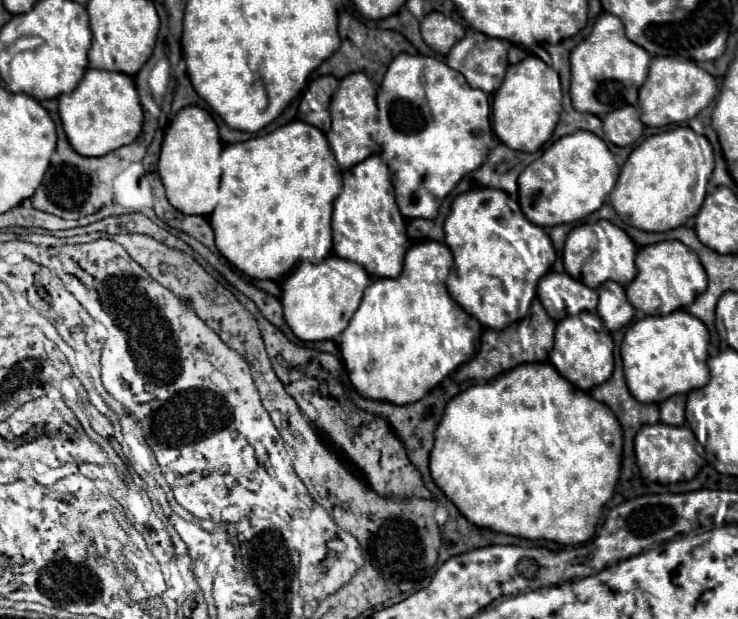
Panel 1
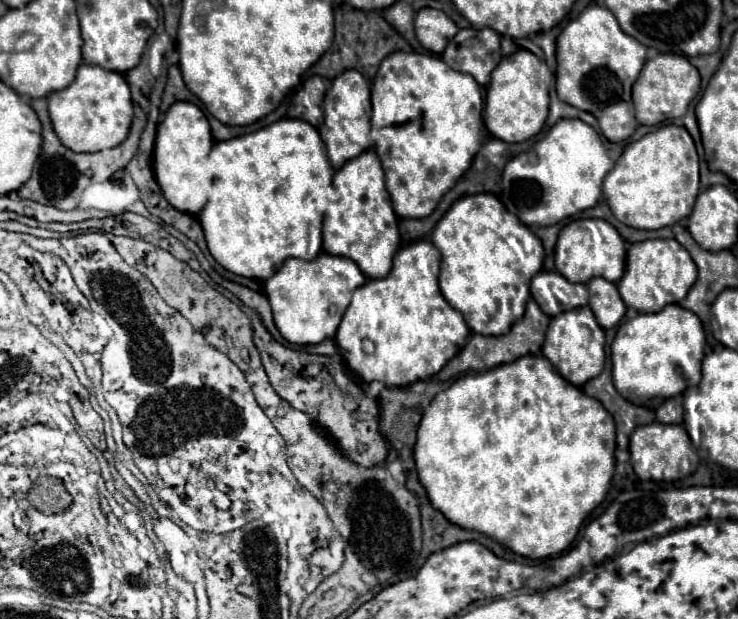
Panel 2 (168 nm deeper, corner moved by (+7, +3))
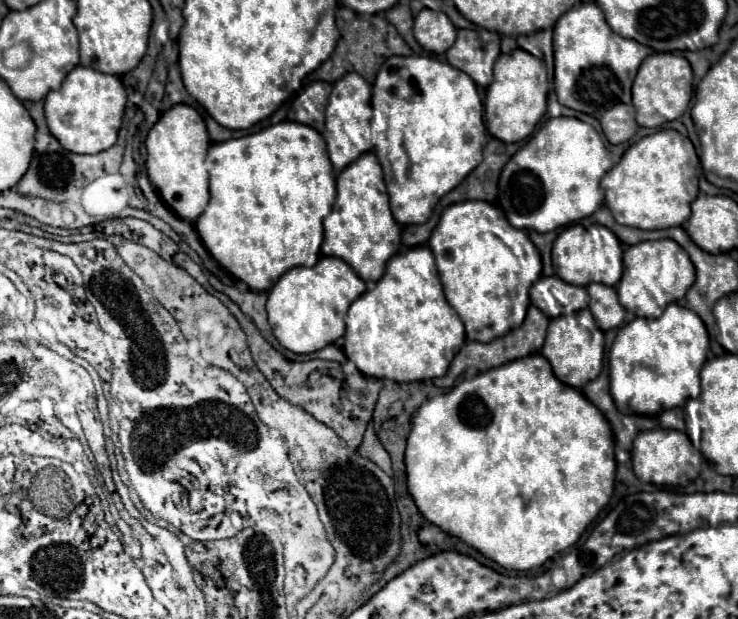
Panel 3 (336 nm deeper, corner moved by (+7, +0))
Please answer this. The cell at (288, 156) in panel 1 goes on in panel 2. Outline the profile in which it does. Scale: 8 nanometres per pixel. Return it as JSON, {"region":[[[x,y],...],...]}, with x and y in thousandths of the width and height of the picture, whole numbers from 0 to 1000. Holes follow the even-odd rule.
{"region":[[[382,191],[377,197],[371,197],[371,200],[366,200],[366,204],[351,208],[350,213],[331,216],[331,220],[322,220],[322,223],[314,223],[314,226],[291,229],[285,246],[285,260],[287,268],[282,275],[290,284],[287,288],[287,313],[282,320],[282,330],[271,342],[268,355],[271,355],[271,365],[276,372],[282,404],[285,404],[285,410],[290,414],[290,420],[298,430],[304,430],[309,439],[317,439],[322,446],[333,446],[333,449],[344,449],[344,452],[363,452],[382,430],[382,423],[388,417],[423,420],[431,410],[444,410],[439,404],[439,397],[436,397],[439,362],[463,362],[463,349],[461,349],[461,339],[458,339],[458,330],[455,330],[455,307],[453,307],[453,284],[455,284],[455,278],[461,271],[453,273],[450,265],[444,262],[444,249],[442,249],[439,241],[439,229],[436,229],[432,212],[425,204],[420,204],[412,194]]]}

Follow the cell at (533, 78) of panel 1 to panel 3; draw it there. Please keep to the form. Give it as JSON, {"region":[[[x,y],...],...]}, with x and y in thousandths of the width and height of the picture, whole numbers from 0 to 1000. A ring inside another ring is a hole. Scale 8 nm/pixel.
{"region":[[[699,79],[688,89],[678,89],[669,111],[669,131],[659,150],[659,205],[661,212],[683,228],[699,231],[721,218],[729,195],[740,183],[740,111],[734,102],[710,79]]]}

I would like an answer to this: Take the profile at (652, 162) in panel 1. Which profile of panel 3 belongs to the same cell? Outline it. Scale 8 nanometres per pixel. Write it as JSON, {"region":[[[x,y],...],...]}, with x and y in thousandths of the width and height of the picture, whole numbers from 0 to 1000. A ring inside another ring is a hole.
{"region":[[[897,208],[889,212],[873,225],[867,225],[862,234],[856,234],[840,257],[837,267],[832,267],[816,289],[818,305],[818,325],[824,338],[829,341],[832,354],[840,363],[864,367],[864,370],[905,370],[924,363],[935,351],[935,328],[943,321],[947,312],[947,265],[938,228],[913,212],[913,208]]]}

